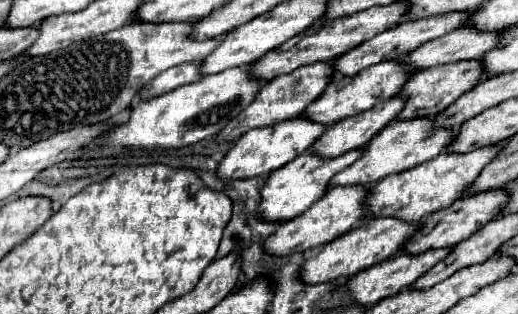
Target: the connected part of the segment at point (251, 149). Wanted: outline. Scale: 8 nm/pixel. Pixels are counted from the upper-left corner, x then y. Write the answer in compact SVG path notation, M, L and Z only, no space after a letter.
M300 115L296 119L286 119L286 121L274 123L268 127L252 129L252 131L244 133L238 139L238 143L226 153L226 157L222 159L222 163L218 167L218 175L222 179L228 179L228 177L248 179L248 177L268 175L268 173L284 167L286 163L290 163L292 159L296 159L304 151L308 151L326 129L328 127L324 127L320 123L312 123L310 119L304 119L304 115Z

